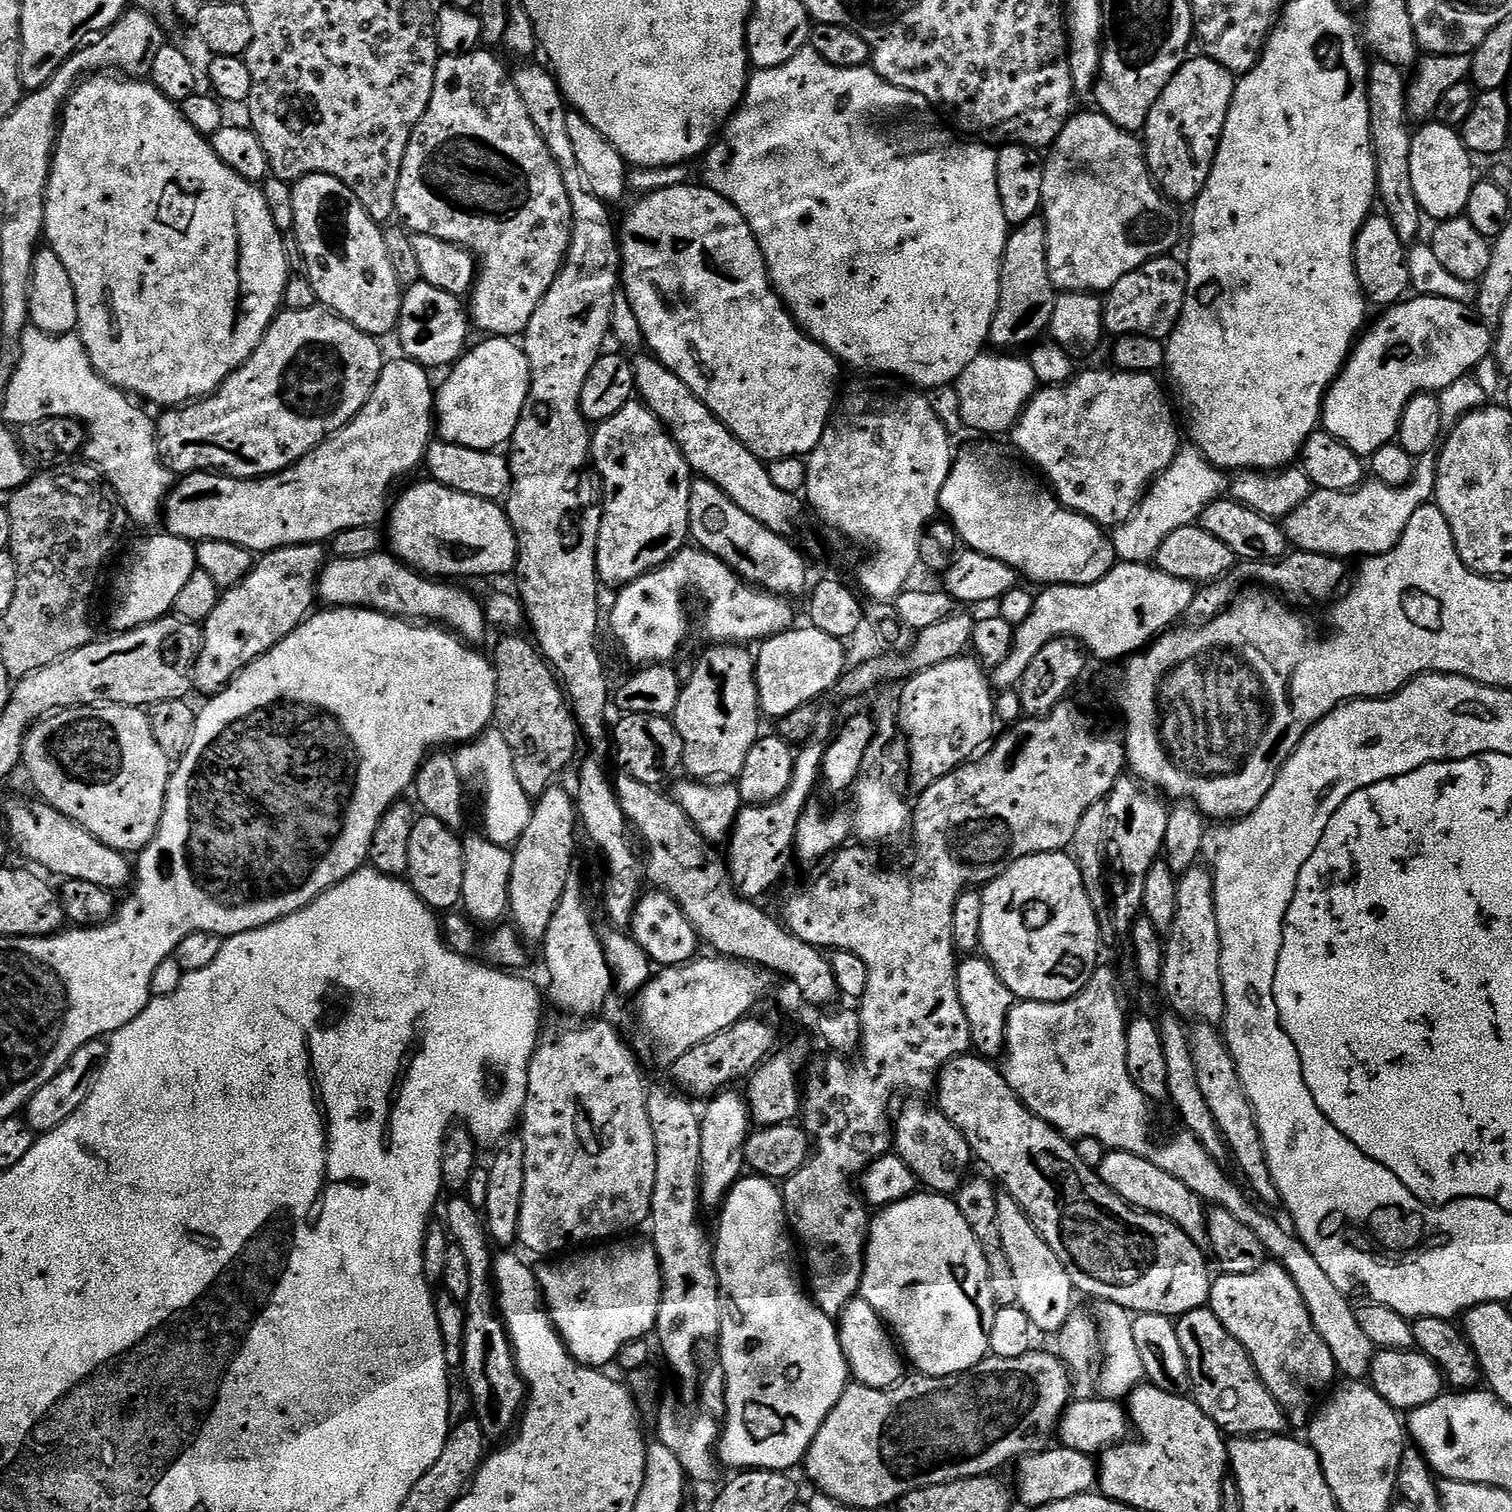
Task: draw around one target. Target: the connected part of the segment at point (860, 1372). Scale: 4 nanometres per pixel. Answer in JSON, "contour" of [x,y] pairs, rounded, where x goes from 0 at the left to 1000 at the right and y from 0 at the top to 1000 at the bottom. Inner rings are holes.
{"contour":[[[571,858],[565,859],[560,864],[560,866],[554,872],[554,880],[557,896],[561,901],[563,912],[565,915],[572,915],[576,918],[591,918],[599,912],[599,899],[593,887],[582,868]]]}

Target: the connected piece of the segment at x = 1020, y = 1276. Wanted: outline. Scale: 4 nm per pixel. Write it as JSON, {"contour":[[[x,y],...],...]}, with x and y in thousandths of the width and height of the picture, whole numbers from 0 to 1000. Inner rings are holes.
{"contour":[[[659,790],[660,794],[660,819],[663,819],[663,827],[665,827],[665,835],[668,835],[668,840],[671,840],[673,858],[672,862],[681,872],[683,879],[686,882],[700,882],[706,874],[706,870],[710,868],[709,857],[710,853],[708,848],[708,843],[705,843],[705,837],[700,835],[700,829],[694,827],[692,819],[687,816],[684,808],[673,798],[670,791]]]}

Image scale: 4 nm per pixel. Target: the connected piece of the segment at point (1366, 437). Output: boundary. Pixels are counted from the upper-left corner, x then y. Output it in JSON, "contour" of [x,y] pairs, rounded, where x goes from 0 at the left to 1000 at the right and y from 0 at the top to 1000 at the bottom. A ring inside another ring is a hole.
{"contour":[[[937,194],[933,197],[916,203],[913,206],[915,207],[904,215],[876,263],[875,285],[893,295],[893,298],[901,303],[909,302],[913,296],[924,290],[926,277],[935,263],[940,261],[952,261],[960,253],[972,248],[975,245],[973,243],[978,243],[983,235],[985,237],[988,230],[987,218],[984,218],[986,216],[972,202],[950,196]]]}

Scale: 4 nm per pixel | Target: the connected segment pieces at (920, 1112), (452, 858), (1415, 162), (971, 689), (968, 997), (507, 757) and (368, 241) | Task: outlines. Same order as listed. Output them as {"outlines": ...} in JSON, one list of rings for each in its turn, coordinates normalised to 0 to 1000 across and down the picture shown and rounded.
{"outlines":[[[[601,730],[591,738],[591,762],[602,771],[606,781],[613,788],[620,790],[632,790],[635,786],[639,776],[638,772],[644,770],[643,759],[635,749],[622,735],[621,732],[614,730]]],[[[278,539],[271,551],[271,573],[269,577],[269,584],[275,589],[275,595],[286,602],[301,601],[299,600],[306,596],[306,580],[307,559],[305,554],[290,541]]],[[[944,81],[936,85],[933,97],[933,120],[935,120],[935,128],[939,134],[940,141],[944,145],[945,143],[947,147],[952,147],[960,146],[963,143],[968,143],[970,141],[975,121],[974,108],[975,108],[975,104],[967,94],[964,85],[958,85],[956,82],[952,81]]],[[[638,433],[628,438],[615,440],[615,443],[610,443],[607,446],[597,450],[596,455],[598,456],[595,458],[595,462],[594,461],[594,481],[597,486],[598,484],[601,486],[599,508],[602,512],[603,510],[603,519],[606,522],[614,521],[620,517],[620,515],[626,515],[626,512],[641,505],[646,498],[657,491],[660,484],[659,461],[657,460],[654,445],[642,433]]],[[[643,631],[634,636],[632,641],[634,660],[636,660],[636,668],[639,668],[639,676],[642,676],[643,693],[651,700],[659,700],[664,696],[667,669],[671,663],[668,652],[660,647],[657,639],[650,632]]],[[[323,481],[314,489],[304,493],[300,499],[304,514],[308,517],[313,516],[317,521],[317,529],[320,531],[319,548],[323,556],[335,561],[341,559],[351,545],[353,529],[343,519],[343,512],[340,512],[340,499],[337,499],[337,493],[331,482]]],[[[205,115],[193,122],[194,131],[194,157],[201,169],[202,182],[206,188],[210,199],[217,206],[226,209],[243,222],[253,224],[263,219],[265,214],[266,191],[258,176],[258,168],[255,168],[255,160],[252,149],[237,134],[234,126],[218,115]]]]}

